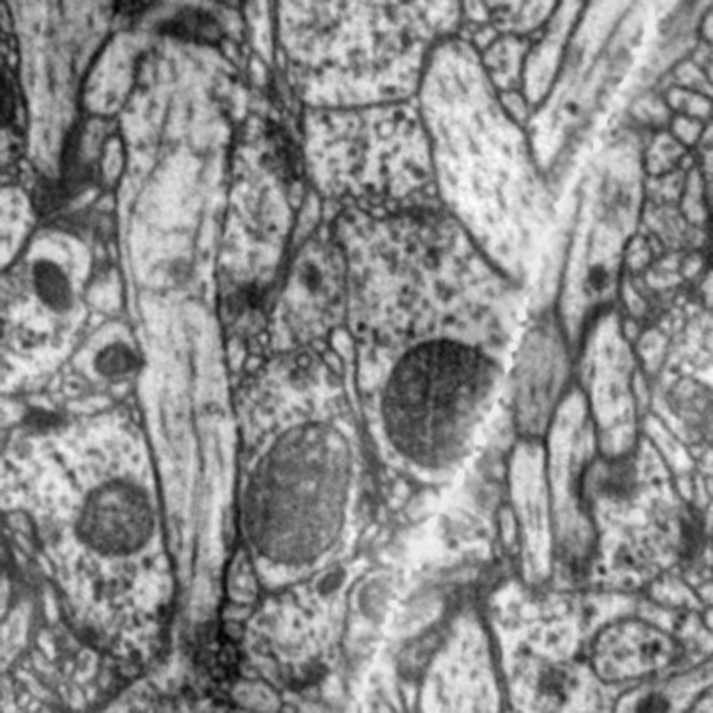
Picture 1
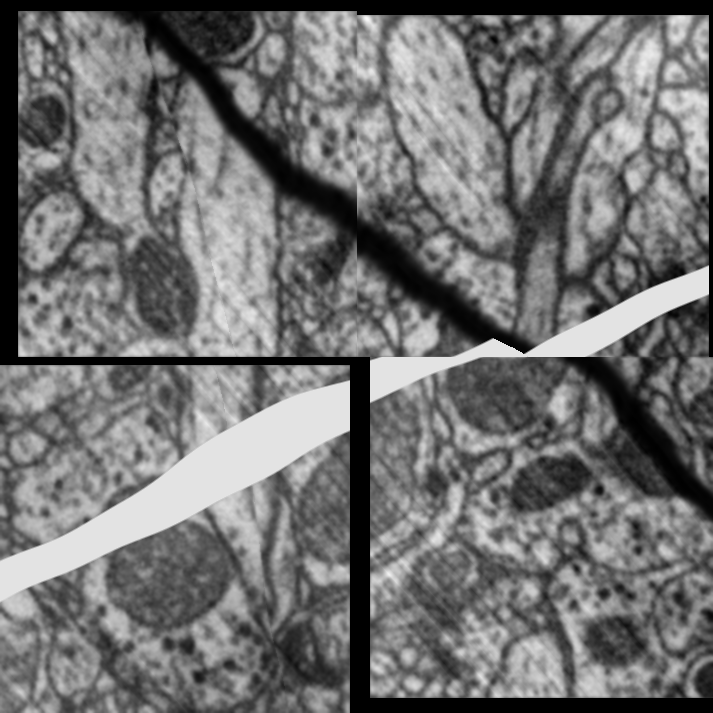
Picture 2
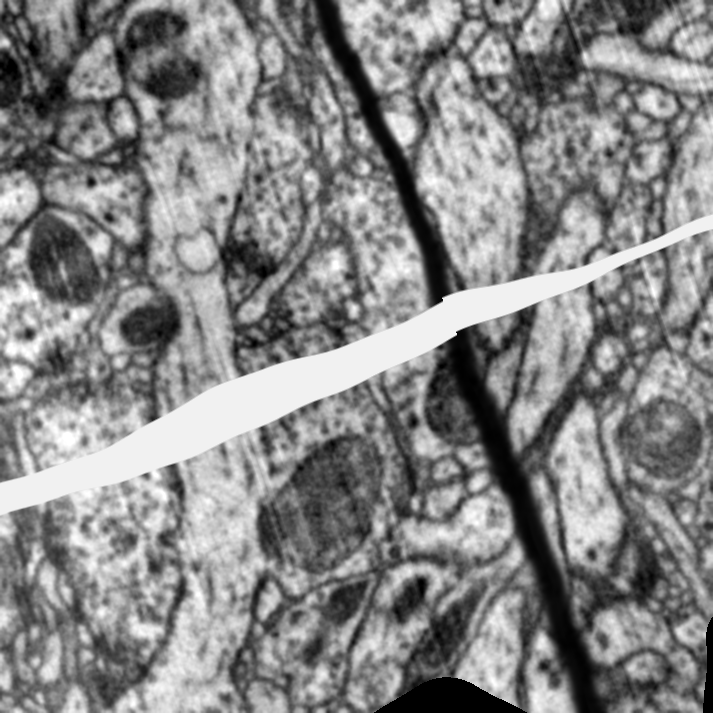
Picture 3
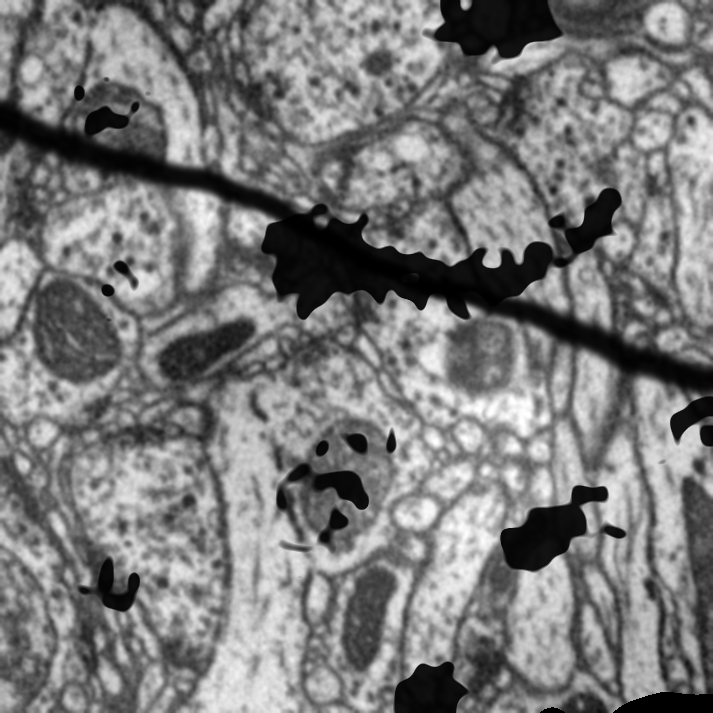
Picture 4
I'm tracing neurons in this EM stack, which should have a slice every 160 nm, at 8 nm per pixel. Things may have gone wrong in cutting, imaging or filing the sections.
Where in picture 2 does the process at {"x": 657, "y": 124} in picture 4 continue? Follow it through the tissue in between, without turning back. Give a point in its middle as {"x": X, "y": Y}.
{"x": 638, "y": 172}

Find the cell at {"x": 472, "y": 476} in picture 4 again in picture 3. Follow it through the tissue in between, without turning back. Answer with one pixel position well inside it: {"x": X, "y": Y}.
{"x": 442, "y": 501}

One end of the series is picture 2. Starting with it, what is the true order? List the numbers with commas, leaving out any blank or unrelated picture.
2, 1, 3, 4

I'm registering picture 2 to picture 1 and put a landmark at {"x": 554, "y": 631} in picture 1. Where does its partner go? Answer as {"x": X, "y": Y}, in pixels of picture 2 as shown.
{"x": 623, "y": 611}

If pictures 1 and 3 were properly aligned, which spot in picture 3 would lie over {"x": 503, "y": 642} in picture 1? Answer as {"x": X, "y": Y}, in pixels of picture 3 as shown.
{"x": 522, "y": 661}

